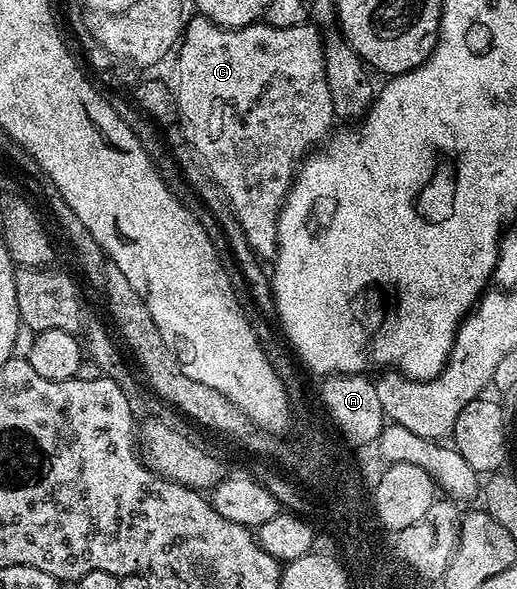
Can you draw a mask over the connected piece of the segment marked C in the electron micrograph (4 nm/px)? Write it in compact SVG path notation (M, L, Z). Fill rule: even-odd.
M205 18L185 21L182 29L182 38L176 48L177 85L176 85L176 112L186 123L190 131L190 140L194 143L193 151L197 159L201 161L211 178L224 190L244 234L248 238L248 246L263 261L270 262L278 255L278 215L286 195L294 185L295 175L311 150L317 149L331 135L336 123L334 107L332 106L332 94L328 90L328 78L326 77L326 46L324 36L319 25L307 22L300 26L284 26L277 28L265 22L249 24L243 28L221 28L219 24L213 24Z

